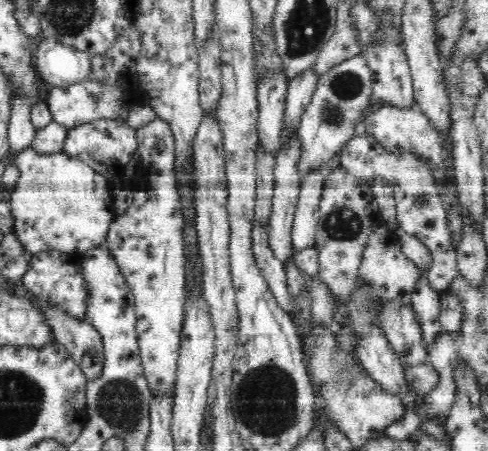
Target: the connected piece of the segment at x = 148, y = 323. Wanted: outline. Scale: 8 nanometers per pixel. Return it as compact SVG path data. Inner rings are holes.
M156 116L152 122L145 124L144 126L138 127L136 129L136 140L138 141L137 152L141 156L142 164L142 178L140 182L142 183L142 188L140 190L134 191L133 203L130 204L130 208L123 214L115 217L115 221L110 225L109 232L107 233L107 247L111 250L114 261L118 266L119 272L122 277L126 279L128 286L133 291L135 296L135 313L137 316L137 335L139 336L139 355L142 361L142 368L144 371L144 376L148 381L148 386L150 388L151 395L170 395L174 394L174 384L177 377L177 360L180 350L181 342L181 332L184 320L184 292L186 289L186 256L185 252L185 221L182 213L183 203L181 202L181 194L177 188L177 178L175 177L175 138L172 134L172 129L170 128L170 123L168 121Z

